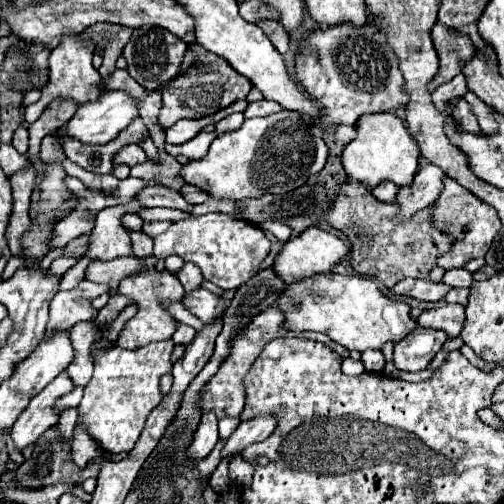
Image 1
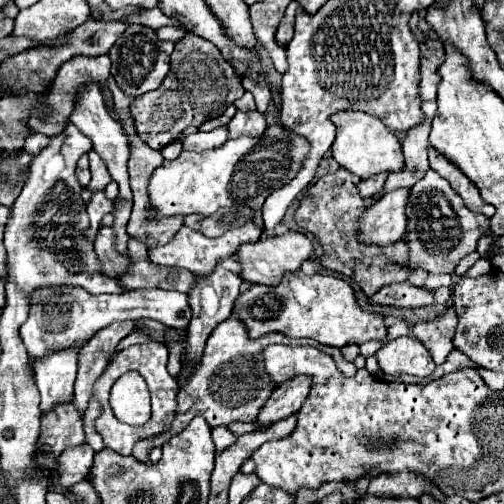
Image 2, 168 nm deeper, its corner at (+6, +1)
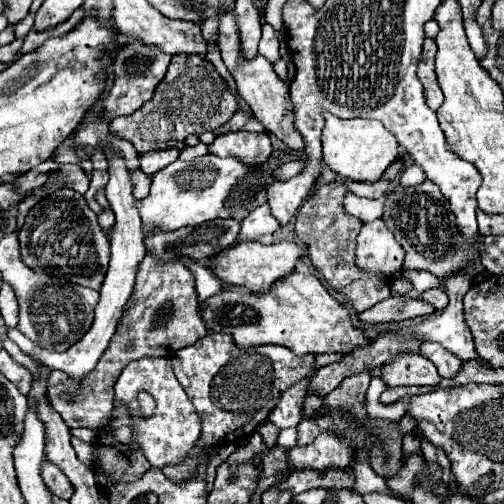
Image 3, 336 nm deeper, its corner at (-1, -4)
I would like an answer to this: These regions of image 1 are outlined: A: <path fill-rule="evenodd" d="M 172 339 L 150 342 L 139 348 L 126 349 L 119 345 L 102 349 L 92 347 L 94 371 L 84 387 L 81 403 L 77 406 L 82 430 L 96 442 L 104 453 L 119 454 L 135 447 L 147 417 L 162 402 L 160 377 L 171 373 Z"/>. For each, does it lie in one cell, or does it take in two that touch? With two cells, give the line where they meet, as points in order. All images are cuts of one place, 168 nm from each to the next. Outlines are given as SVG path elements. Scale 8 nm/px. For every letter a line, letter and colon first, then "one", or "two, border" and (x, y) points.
A: one

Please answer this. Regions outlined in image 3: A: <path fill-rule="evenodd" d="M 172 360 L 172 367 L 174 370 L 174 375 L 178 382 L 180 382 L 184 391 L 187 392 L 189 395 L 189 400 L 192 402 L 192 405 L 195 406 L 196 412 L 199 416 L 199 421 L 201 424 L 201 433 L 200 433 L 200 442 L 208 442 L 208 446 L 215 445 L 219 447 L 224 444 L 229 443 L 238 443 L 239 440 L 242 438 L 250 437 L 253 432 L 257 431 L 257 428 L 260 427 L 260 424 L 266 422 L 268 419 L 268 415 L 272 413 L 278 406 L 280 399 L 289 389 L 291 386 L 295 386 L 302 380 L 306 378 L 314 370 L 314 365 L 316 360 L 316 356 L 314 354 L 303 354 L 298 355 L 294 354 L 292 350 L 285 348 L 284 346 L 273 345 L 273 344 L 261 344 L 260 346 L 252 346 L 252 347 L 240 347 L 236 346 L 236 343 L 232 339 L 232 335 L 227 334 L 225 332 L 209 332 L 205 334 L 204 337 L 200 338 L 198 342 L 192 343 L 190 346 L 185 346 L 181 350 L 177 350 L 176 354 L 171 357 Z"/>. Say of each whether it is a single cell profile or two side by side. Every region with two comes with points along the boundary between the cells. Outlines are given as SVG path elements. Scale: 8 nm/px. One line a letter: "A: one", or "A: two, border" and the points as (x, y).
A: one

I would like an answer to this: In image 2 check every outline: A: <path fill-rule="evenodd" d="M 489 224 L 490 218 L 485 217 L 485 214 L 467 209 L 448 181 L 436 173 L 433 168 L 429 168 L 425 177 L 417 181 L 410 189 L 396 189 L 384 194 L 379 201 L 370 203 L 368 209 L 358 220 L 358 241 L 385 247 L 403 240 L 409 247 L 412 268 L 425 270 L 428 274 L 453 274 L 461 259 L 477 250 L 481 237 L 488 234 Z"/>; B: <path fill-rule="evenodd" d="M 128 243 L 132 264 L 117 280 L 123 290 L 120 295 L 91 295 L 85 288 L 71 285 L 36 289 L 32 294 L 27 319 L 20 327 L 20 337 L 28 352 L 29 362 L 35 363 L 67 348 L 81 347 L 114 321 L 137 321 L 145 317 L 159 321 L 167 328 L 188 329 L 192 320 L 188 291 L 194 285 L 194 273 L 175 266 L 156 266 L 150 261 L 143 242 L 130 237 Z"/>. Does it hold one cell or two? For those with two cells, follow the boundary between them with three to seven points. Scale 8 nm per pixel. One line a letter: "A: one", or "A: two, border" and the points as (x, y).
A: two, border (410, 189), (405, 206), (406, 225), (402, 239)
B: two, border (123, 291), (159, 287), (187, 294)

